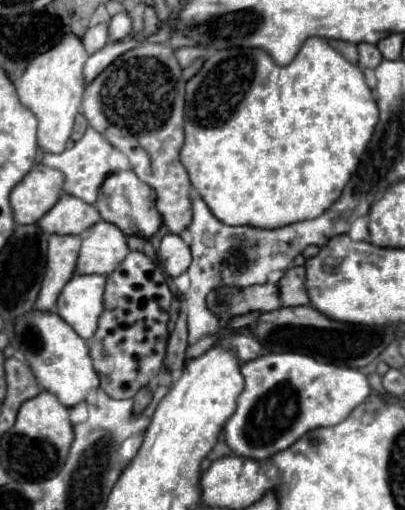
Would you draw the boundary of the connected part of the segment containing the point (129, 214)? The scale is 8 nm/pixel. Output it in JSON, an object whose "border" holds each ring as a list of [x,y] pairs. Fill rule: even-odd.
{"border":[[[114,171],[112,175],[108,173],[100,187],[96,209],[100,211],[100,217],[104,221],[120,227],[124,235],[140,235],[150,239],[162,225],[160,213],[156,211],[156,193],[152,191],[152,187],[142,183],[134,171]]]}

